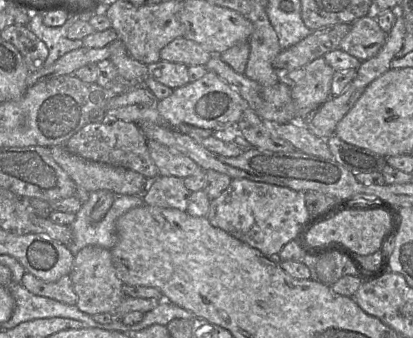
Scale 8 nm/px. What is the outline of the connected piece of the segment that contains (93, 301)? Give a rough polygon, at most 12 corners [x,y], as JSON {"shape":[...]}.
{"shape":[[83,247],[69,276],[76,306],[110,313],[125,296],[109,249]]}

